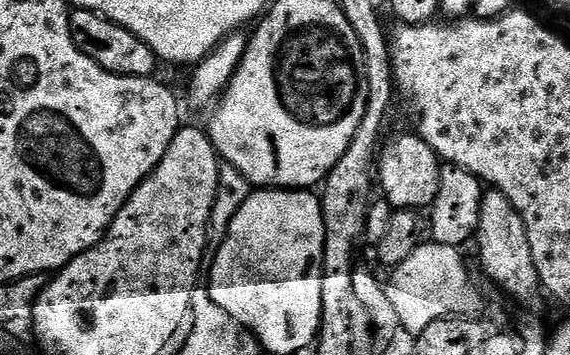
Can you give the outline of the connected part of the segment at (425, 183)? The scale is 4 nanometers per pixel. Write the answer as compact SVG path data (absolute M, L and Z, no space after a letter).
M417 133L398 135L395 139L387 138L380 151L376 163L376 179L380 184L381 194L391 208L404 211L421 212L436 201L436 193L440 189L440 173L443 162L438 154Z

